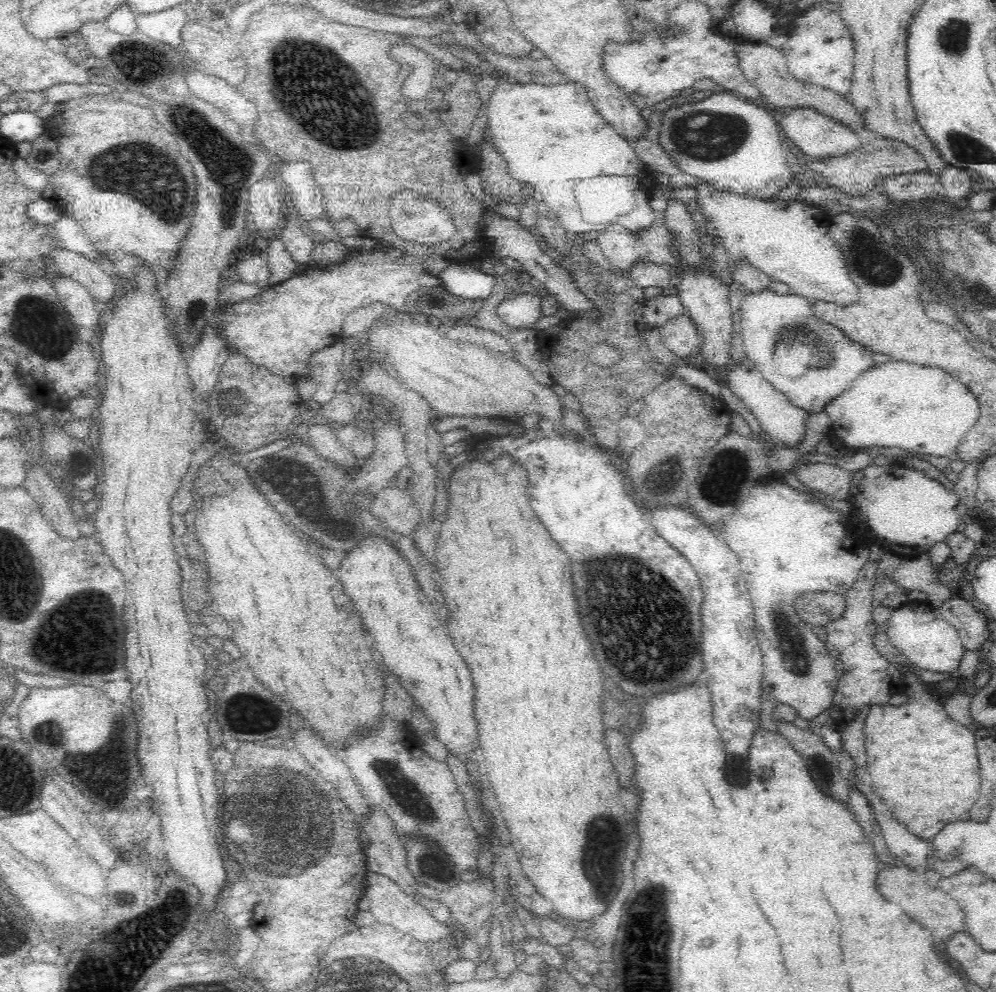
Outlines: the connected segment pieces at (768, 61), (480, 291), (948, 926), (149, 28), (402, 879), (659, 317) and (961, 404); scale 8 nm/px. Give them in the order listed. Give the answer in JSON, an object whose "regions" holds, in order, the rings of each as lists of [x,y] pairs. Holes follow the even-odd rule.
{"regions":[[[[739,41],[738,48],[736,48],[736,57],[738,57],[737,66],[742,69],[747,82],[761,92],[764,105],[790,106],[792,109],[813,107],[816,112],[834,118],[842,122],[845,126],[864,128],[862,115],[858,113],[858,110],[852,105],[847,96],[839,95],[828,89],[812,88],[804,81],[794,79],[790,74],[789,67],[787,66],[787,58],[782,50],[776,49],[766,42],[743,43]]],[[[452,263],[444,268],[438,276],[441,286],[454,296],[486,301],[492,294],[496,282],[492,275],[484,273],[478,265]]],[[[889,866],[889,870],[880,871],[876,876],[876,884],[881,895],[898,904],[902,910],[925,929],[929,929],[932,935],[945,941],[957,932],[963,931],[963,919],[965,914],[959,904],[938,888],[934,888],[934,876],[926,876],[914,873],[908,866]],[[899,887],[900,889],[895,889]]],[[[170,8],[166,12],[150,14],[150,16],[136,16],[137,28],[154,40],[172,46],[172,48],[182,48],[182,26],[186,24],[186,16],[182,14],[180,8]]],[[[372,807],[369,818],[362,820],[361,826],[369,838],[367,872],[390,878],[408,896],[419,894],[419,883],[408,870],[405,845],[397,837],[392,819],[388,819],[380,809]]],[[[654,295],[651,300],[645,300],[643,308],[643,320],[648,328],[662,326],[667,320],[685,313],[679,296]]],[[[886,362],[872,366],[854,380],[854,384],[824,406],[832,420],[828,436],[842,440],[848,448],[888,446],[920,454],[946,458],[956,452],[964,434],[980,417],[978,399],[970,390],[948,376],[942,368],[918,366],[908,362]]]]}

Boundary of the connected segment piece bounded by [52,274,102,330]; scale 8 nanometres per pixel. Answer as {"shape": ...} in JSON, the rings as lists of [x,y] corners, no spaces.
{"shape":[[[60,274],[52,283],[62,307],[69,315],[70,321],[78,328],[84,326],[88,330],[96,330],[99,316],[102,313],[99,305],[87,289],[74,280],[62,277]]]}

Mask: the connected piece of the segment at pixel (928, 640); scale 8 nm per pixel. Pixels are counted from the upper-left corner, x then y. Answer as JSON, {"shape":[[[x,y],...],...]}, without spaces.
{"shape":[[[910,608],[894,609],[885,623],[885,633],[889,643],[898,648],[908,662],[930,672],[955,675],[965,651],[958,631],[934,610],[914,612]]]}

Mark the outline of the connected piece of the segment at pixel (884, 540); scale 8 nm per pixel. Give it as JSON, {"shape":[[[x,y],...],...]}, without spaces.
{"shape":[[[896,464],[868,466],[852,475],[850,486],[854,506],[866,516],[870,532],[878,543],[902,558],[918,557],[929,552],[936,542],[956,532],[968,507],[953,490],[928,478],[922,470],[910,470]]]}

